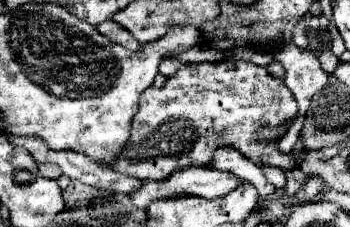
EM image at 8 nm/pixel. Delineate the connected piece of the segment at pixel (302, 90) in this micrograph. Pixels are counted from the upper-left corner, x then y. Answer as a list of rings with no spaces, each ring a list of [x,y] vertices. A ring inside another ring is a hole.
[[[294,43],[280,45],[276,51],[276,61],[280,61],[286,69],[284,83],[298,101],[298,115],[304,115],[310,107],[312,97],[324,89],[330,75],[322,71],[320,61],[312,55],[312,51],[302,51]]]

